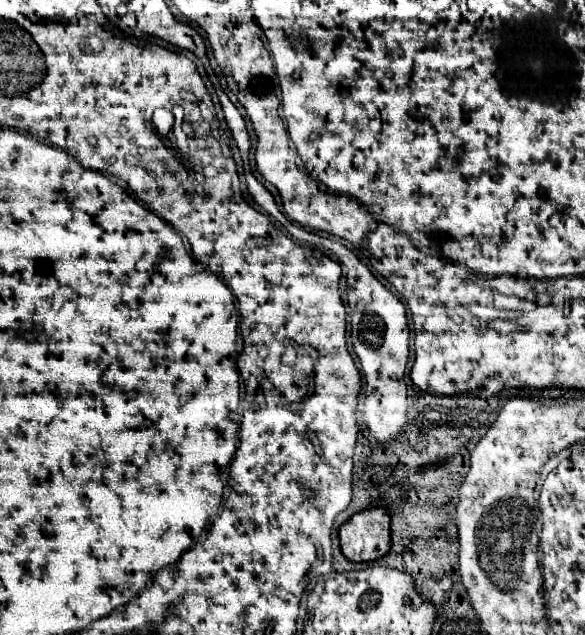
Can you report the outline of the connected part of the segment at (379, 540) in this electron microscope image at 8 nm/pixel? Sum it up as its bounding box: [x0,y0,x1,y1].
[340,507,390,561]

